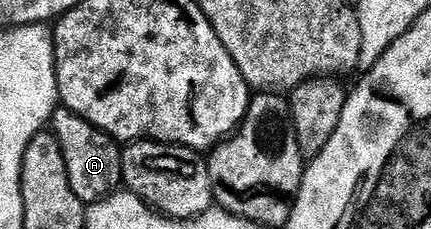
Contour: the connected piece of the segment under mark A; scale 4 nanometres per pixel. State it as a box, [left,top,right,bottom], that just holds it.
[51,107,123,207]

